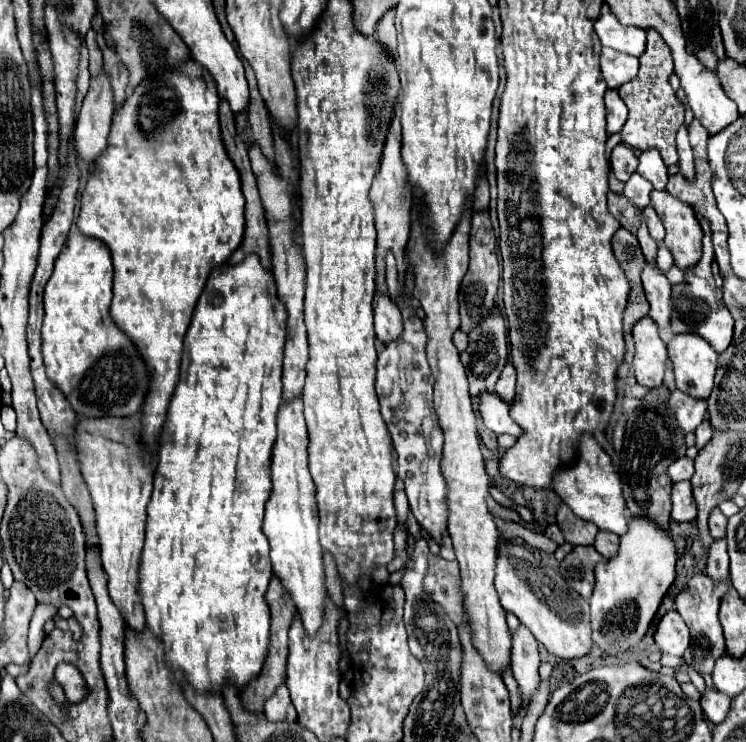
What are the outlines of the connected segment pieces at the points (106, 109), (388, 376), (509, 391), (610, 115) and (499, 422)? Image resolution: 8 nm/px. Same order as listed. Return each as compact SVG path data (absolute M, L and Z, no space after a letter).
M103 69L97 77L91 77L89 93L85 95L83 107L77 117L75 151L79 159L93 161L101 151L105 151L113 111L115 111L113 91L109 75Z
M403 309L403 335L399 341L385 345L377 359L377 395L381 403L381 415L397 451L397 475L405 483L409 507L423 529L441 543L443 529L447 527L447 483L441 475L441 449L443 433L433 409L433 375L425 357L427 333L423 321L413 309Z
M513 363L505 365L505 369L503 369L503 373L495 385L495 393L501 399L505 399L507 403L513 401L513 397L515 397L515 367L513 367Z
M607 89L605 105L607 105L607 133L619 133L627 121L627 105L619 97L617 89Z
M485 391L485 395L481 395L481 399L479 399L479 413L481 413L481 419L487 429L491 429L497 435L509 433L509 435L519 437L519 435L523 435L523 431L521 431L521 427L517 427L517 423L513 423L511 415L509 415L509 407L511 405L497 399L497 395L493 395L493 391Z

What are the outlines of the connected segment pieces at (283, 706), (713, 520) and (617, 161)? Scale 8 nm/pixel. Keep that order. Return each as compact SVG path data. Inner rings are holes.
M281 683L281 687L277 687L277 691L267 699L265 715L267 715L269 721L289 721L289 723L293 723L297 719L297 713L295 713L291 699L289 699L289 691L287 691L285 683Z
M715 507L709 515L709 533L713 535L713 539L721 539L725 537L725 527L727 527L727 517Z
M619 143L619 145L613 149L613 153L611 153L613 173L615 173L615 177L617 177L619 181L623 181L623 183L635 173L637 163L639 163L637 153L635 153L631 147L623 145L623 143Z

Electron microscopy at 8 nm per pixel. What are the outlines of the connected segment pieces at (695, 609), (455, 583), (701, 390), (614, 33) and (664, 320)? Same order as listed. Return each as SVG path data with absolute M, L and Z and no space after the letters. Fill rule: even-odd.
M699 571L689 579L685 589L675 597L675 609L691 631L691 645L685 651L683 659L685 663L691 663L699 673L711 673L715 661L725 653L725 639L723 639L723 629L717 613L719 613L721 595L725 595L727 589L729 583L717 583L711 577L707 577L703 571Z
M429 553L429 569L423 579L425 593L437 605L445 609L455 625L463 623L461 609L461 585L459 585L459 565L457 561L445 561L439 555Z
M675 335L667 343L669 359L675 369L675 383L679 391L685 391L697 399L707 399L713 389L717 353L699 335Z
M607 11L599 17L599 21L595 23L595 31L605 47L611 47L615 51L629 53L635 57L639 57L645 51L647 33L637 27L621 25L619 19L611 11Z
M645 263L645 269L641 271L641 281L643 281L643 289L647 295L647 301L651 305L649 317L661 327L669 327L669 317L671 317L671 283L667 281L665 273L653 265L649 267L649 263Z

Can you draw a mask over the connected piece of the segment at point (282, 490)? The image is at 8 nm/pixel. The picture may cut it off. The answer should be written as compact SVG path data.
M293 399L291 403L283 403L277 415L277 441L273 447L273 457L271 457L271 479L273 479L273 491L265 507L265 525L263 531L269 539L271 545L271 561L273 561L273 571L281 579L283 587L291 593L295 607L303 619L303 625L309 635L315 635L317 629L323 623L323 601L327 597L325 589L325 571L323 571L323 551L319 545L319 535L317 535L317 525L319 525L319 515L317 515L317 505L315 505L315 483L309 475L307 469L307 427L303 419L303 401Z

